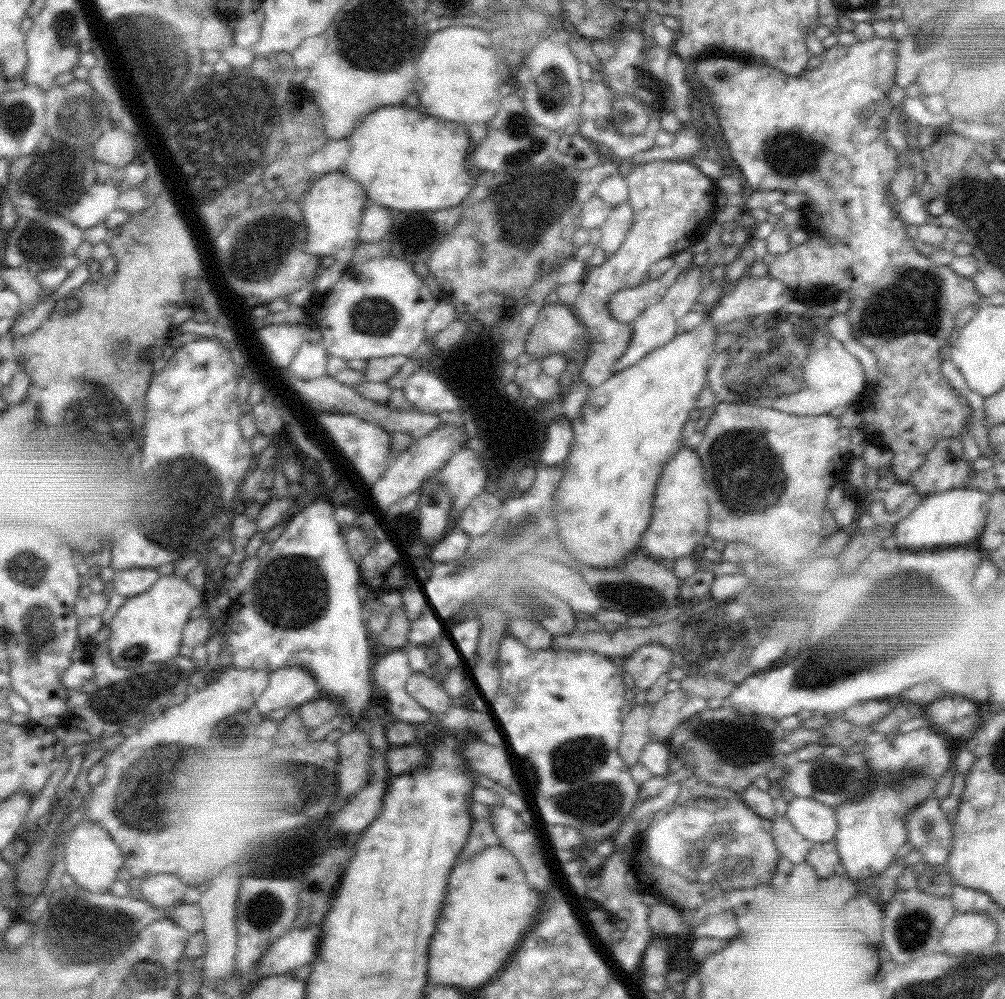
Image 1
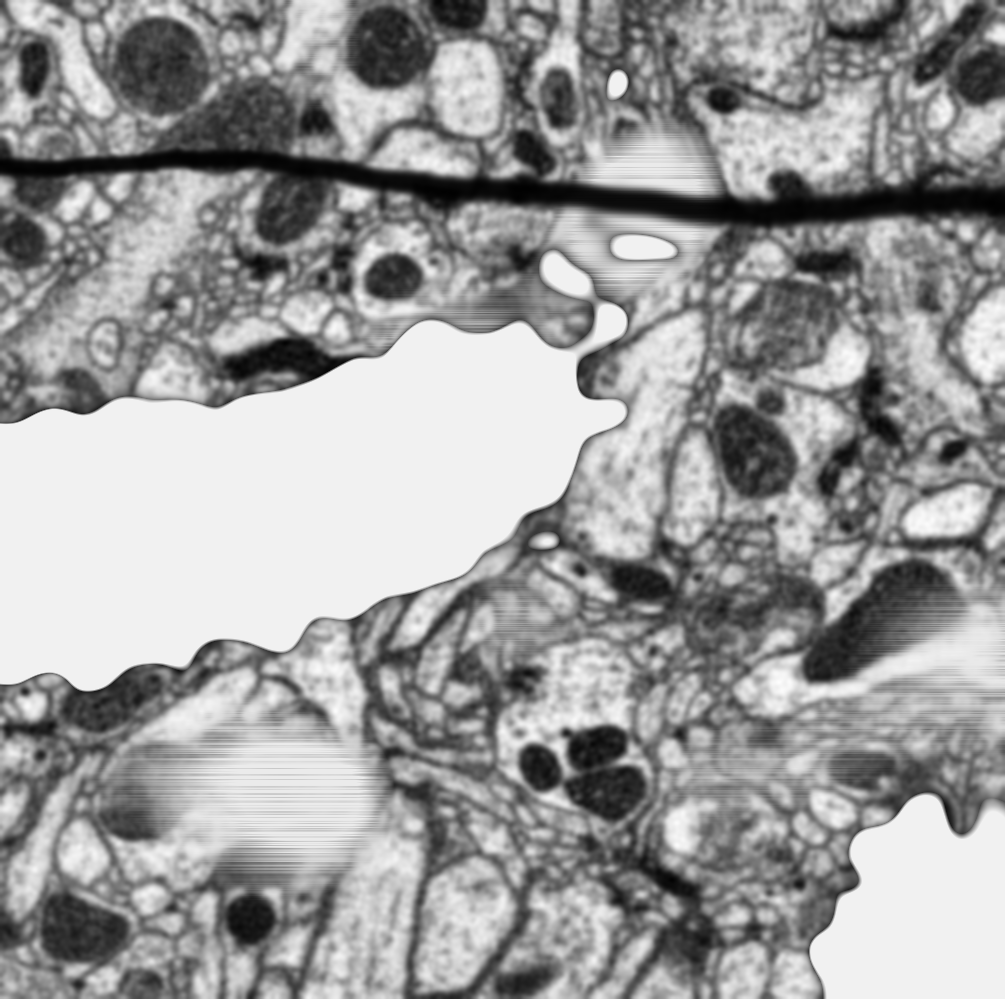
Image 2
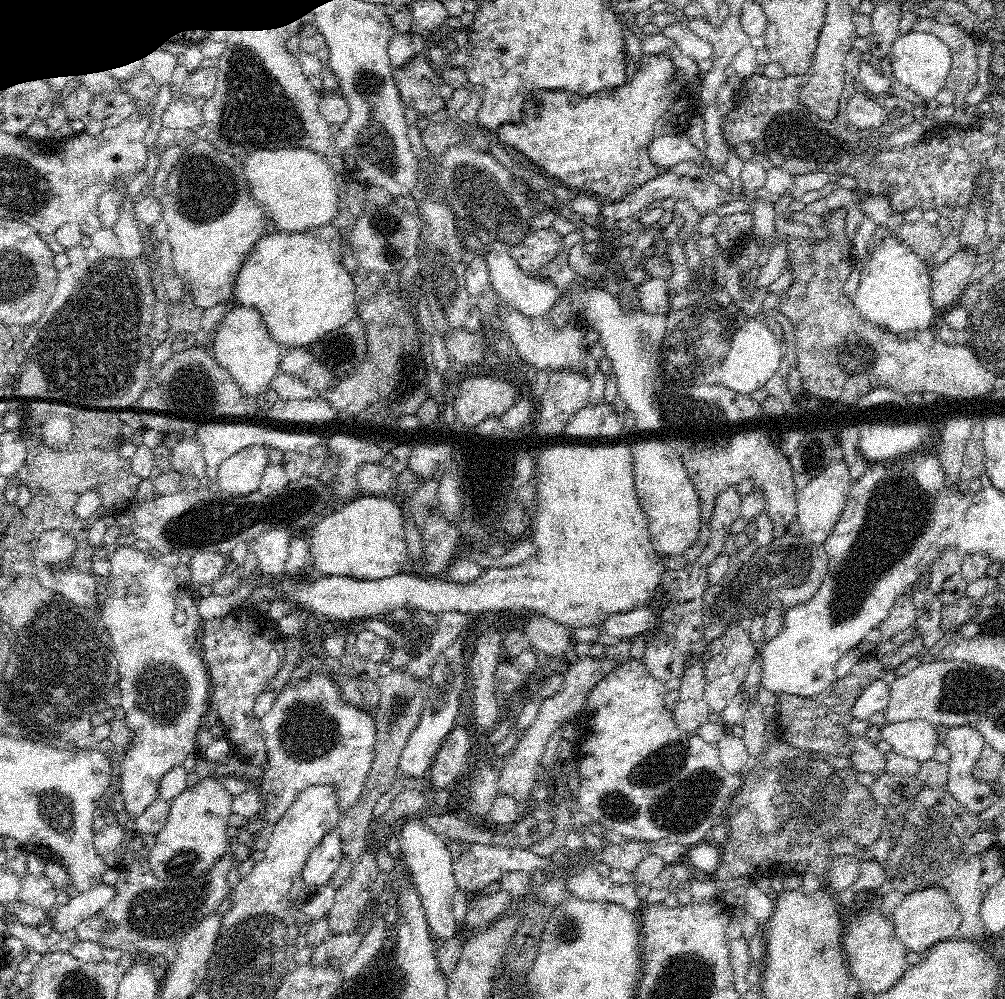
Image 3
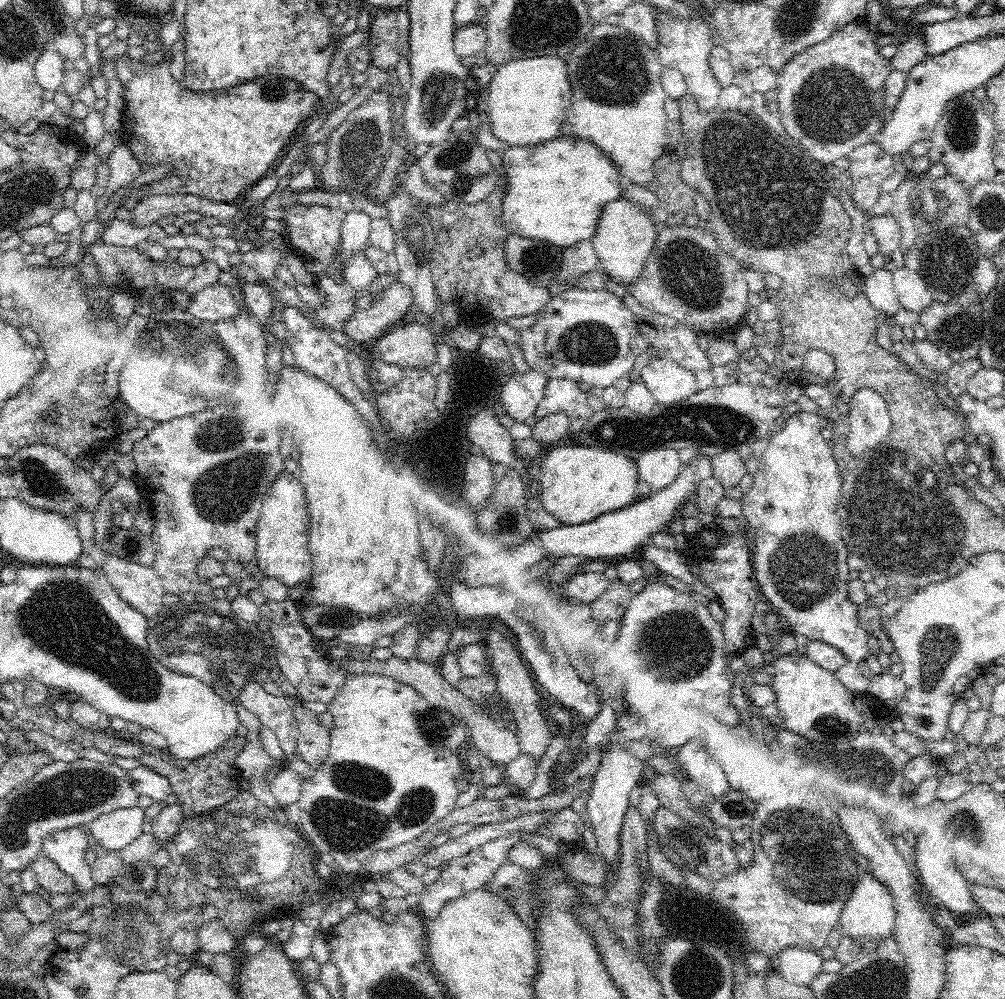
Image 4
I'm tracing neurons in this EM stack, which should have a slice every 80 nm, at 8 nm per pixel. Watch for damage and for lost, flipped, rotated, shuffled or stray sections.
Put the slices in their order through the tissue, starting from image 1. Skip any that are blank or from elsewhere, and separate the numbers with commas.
1, 2, 4, 3

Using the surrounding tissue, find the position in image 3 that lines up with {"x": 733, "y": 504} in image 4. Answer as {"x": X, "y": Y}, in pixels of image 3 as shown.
{"x": 214, "y": 603}

